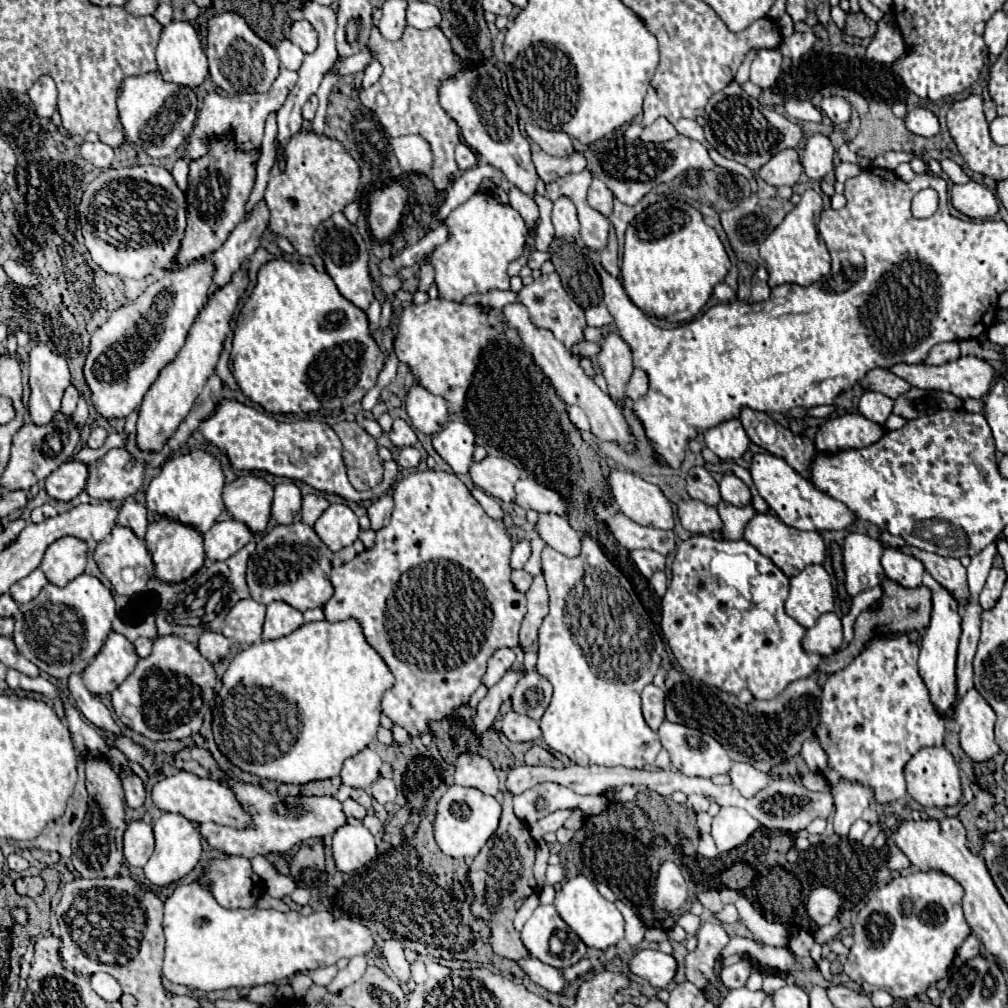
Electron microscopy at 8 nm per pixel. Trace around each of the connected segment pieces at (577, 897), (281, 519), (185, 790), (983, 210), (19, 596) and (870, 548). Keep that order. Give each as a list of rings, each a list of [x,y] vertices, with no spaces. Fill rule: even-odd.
[[[578,875],[574,879],[566,879],[562,887],[556,891],[554,899],[558,915],[570,925],[570,929],[584,941],[590,949],[608,949],[612,945],[618,945],[624,939],[624,917],[616,909],[616,905],[608,899],[604,899],[596,885],[588,881],[584,875]]]
[[[280,483],[274,487],[274,503],[272,503],[272,517],[278,523],[292,523],[302,509],[302,493],[300,489],[290,483]]]
[[[178,771],[174,775],[168,775],[168,777],[162,777],[160,781],[156,781],[156,785],[152,787],[152,803],[160,811],[180,813],[194,823],[214,821],[218,825],[228,825],[228,827],[246,827],[248,825],[248,815],[244,813],[244,809],[240,807],[240,803],[234,797],[234,793],[226,785],[220,785],[212,779],[200,779],[186,771]]]
[[[976,181],[952,185],[950,201],[960,213],[972,219],[988,219],[998,213],[998,201],[994,193],[986,185],[980,185]]]
[[[34,569],[28,577],[20,579],[18,583],[14,583],[14,585],[10,587],[10,595],[12,595],[14,601],[18,601],[18,603],[28,603],[28,601],[32,601],[32,599],[40,593],[40,589],[42,589],[46,583],[48,583],[48,579],[46,579],[46,575],[42,573],[42,569]]]
[[[850,533],[844,539],[844,585],[850,597],[856,597],[862,591],[868,591],[880,583],[880,575],[884,573],[880,565],[882,553],[882,543],[868,535]]]

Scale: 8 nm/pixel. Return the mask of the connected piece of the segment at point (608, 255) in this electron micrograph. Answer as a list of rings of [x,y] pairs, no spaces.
[[[610,229],[610,241],[608,241],[608,247],[600,251],[600,263],[602,263],[602,267],[604,267],[606,273],[610,273],[612,277],[616,277],[616,279],[622,281],[620,267],[618,267],[618,245],[616,245],[616,235],[614,235],[612,229]]]

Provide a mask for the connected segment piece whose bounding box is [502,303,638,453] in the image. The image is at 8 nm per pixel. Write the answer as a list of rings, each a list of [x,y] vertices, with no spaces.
[[[512,303],[512,305],[506,305],[504,309],[504,317],[508,321],[508,325],[512,329],[518,331],[520,339],[522,339],[522,345],[524,349],[534,357],[534,363],[540,367],[540,371],[552,381],[552,385],[556,387],[556,393],[566,401],[566,405],[578,405],[586,411],[588,415],[588,421],[590,421],[590,427],[592,427],[592,435],[600,441],[616,441],[622,445],[622,449],[626,453],[634,453],[638,449],[638,441],[630,429],[630,425],[626,423],[626,419],[622,417],[622,411],[616,407],[616,403],[598,389],[598,385],[582,371],[582,367],[578,365],[578,357],[568,353],[566,347],[554,339],[554,335],[546,329],[538,329],[532,325],[530,317],[528,317],[528,311],[524,305],[520,303]]]

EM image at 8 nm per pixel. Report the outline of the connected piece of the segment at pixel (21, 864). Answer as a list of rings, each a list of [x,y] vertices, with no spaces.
[[[18,853],[8,855],[8,857],[6,857],[6,863],[8,863],[8,867],[10,867],[12,871],[24,871],[24,869],[28,869],[28,861],[26,861],[22,855],[18,855]]]

